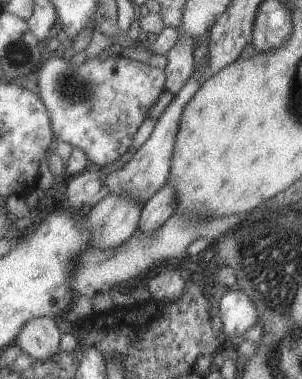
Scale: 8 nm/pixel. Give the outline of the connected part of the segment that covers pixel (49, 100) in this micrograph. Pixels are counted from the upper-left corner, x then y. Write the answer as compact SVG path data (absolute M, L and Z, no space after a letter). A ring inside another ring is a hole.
M58 51L45 54L45 60L36 73L39 98L49 116L55 141L67 142L72 148L79 148L87 156L90 167L94 169L115 162L128 150L147 110L157 102L159 94L163 92L166 80L163 69L136 62L125 56L93 56L93 60L87 58L81 64L72 64L71 60L65 60Z

